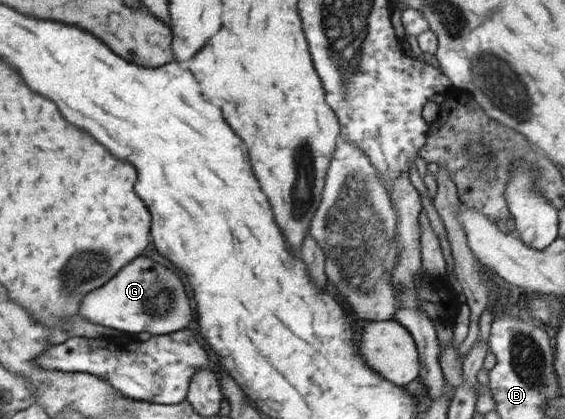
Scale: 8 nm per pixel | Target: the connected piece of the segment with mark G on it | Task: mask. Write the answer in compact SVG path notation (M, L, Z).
M139 256L119 270L119 273L107 281L107 284L87 293L78 307L78 315L88 319L91 323L104 325L118 331L131 334L146 331L155 336L167 335L182 329L191 329L195 325L195 301L191 299L191 289L187 289L187 281L179 277L179 273L171 270L171 265L163 261L163 257Z

